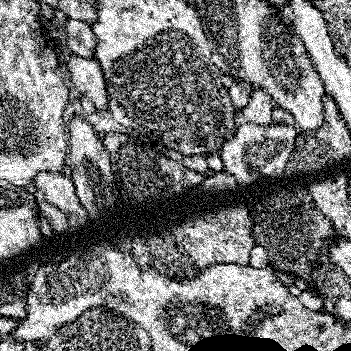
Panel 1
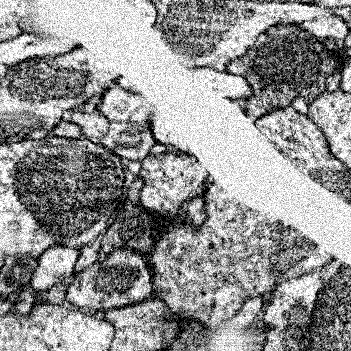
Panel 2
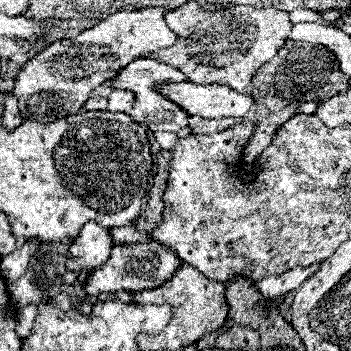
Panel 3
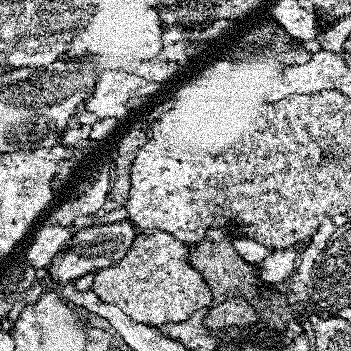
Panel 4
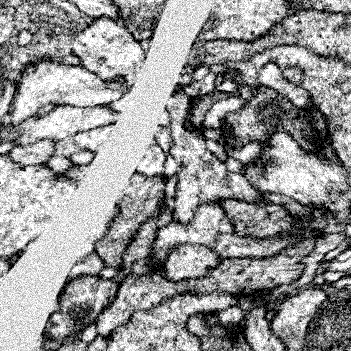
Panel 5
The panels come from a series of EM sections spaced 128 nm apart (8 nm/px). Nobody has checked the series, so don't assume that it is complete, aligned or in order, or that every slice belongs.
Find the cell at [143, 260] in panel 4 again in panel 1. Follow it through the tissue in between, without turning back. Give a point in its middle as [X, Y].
[58, 191]

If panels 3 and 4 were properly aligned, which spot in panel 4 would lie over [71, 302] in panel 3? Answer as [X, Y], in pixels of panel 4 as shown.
[50, 282]

